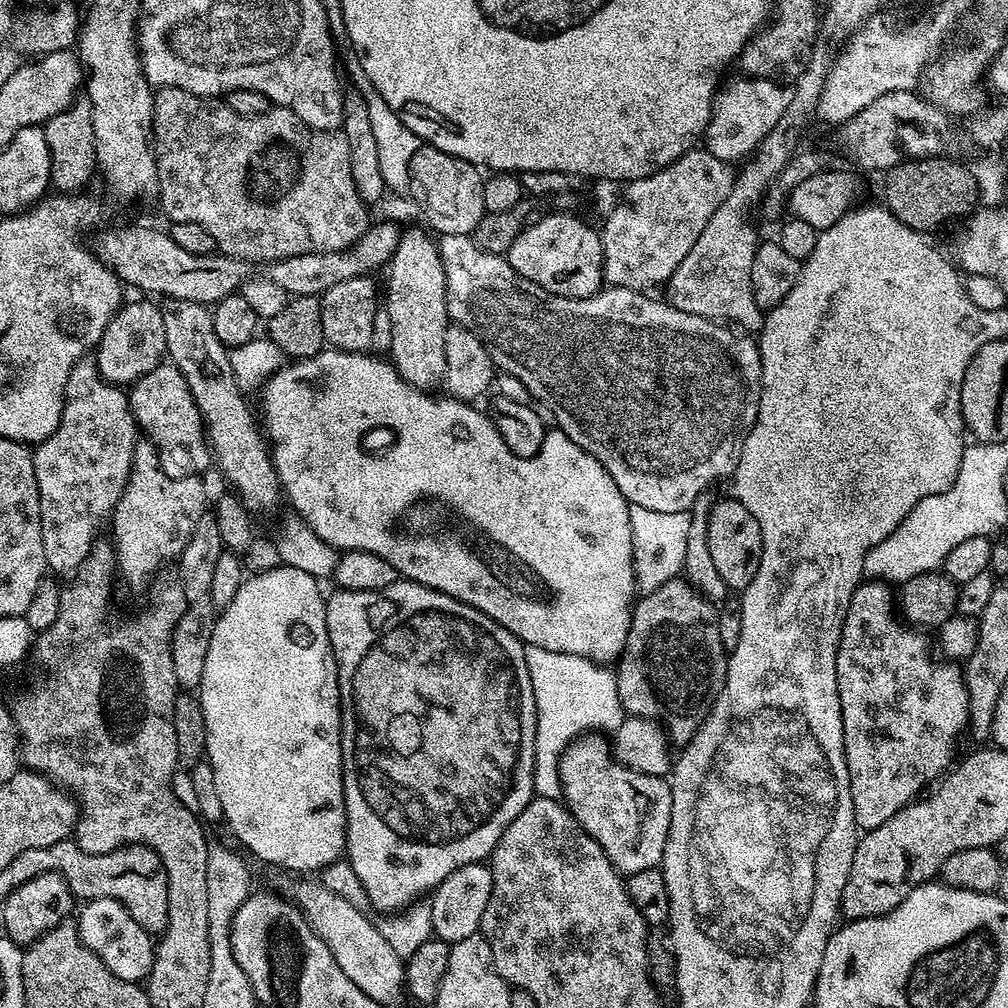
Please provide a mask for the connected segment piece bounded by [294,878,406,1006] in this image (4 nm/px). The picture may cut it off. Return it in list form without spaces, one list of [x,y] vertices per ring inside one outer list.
[[[304,878],[297,886],[297,896],[294,897],[304,917],[312,929],[330,946],[338,966],[346,974],[362,994],[374,998],[382,1006],[396,1004],[406,996],[406,981],[404,979],[405,961],[395,952],[390,943],[379,933],[373,917],[367,911],[355,909],[354,906],[328,890],[321,882],[311,884],[311,879]]]

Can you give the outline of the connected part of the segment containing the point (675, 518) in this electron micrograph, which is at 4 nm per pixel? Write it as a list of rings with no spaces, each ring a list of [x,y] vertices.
[[[646,506],[630,507],[632,531],[632,557],[636,587],[641,593],[658,590],[666,582],[677,579],[683,573],[686,558],[686,534],[690,534],[691,515],[688,512],[662,514],[658,510],[646,510]]]

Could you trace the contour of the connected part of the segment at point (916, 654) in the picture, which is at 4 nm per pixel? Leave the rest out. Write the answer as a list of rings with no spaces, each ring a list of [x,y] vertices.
[[[875,578],[865,579],[856,587],[850,598],[850,606],[846,610],[846,618],[842,626],[842,634],[838,642],[838,654],[836,655],[836,685],[838,686],[840,717],[844,731],[846,766],[850,774],[850,798],[854,802],[856,827],[860,830],[882,826],[882,822],[886,822],[886,818],[894,818],[894,814],[898,814],[898,810],[902,810],[907,804],[911,804],[933,782],[939,781],[953,767],[954,759],[952,760],[952,755],[956,752],[956,739],[968,728],[968,691],[964,685],[961,665],[956,662],[939,664],[938,661],[932,660],[932,652],[928,649],[928,640],[924,637],[927,635],[923,631],[902,622],[898,615],[897,605],[894,603],[893,589],[891,592],[888,588],[891,587],[887,583]]]

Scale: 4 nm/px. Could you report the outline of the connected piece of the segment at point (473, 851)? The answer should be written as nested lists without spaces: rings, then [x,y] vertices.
[[[397,578],[393,584],[382,590],[350,590],[333,591],[333,596],[327,597],[324,609],[326,610],[326,626],[332,643],[332,653],[336,655],[336,673],[340,683],[340,745],[342,746],[342,766],[344,767],[344,809],[348,823],[348,839],[346,841],[346,859],[353,867],[358,879],[365,887],[366,894],[373,909],[377,908],[380,914],[396,914],[401,910],[417,903],[421,898],[427,897],[452,871],[468,863],[484,862],[491,857],[496,849],[496,843],[502,838],[506,826],[526,810],[526,806],[534,798],[534,734],[536,733],[536,707],[534,706],[534,690],[530,686],[530,674],[526,670],[524,657],[524,644],[510,630],[506,630],[494,618],[482,614],[474,606],[458,602],[450,598],[445,592],[422,586],[416,580]]]

